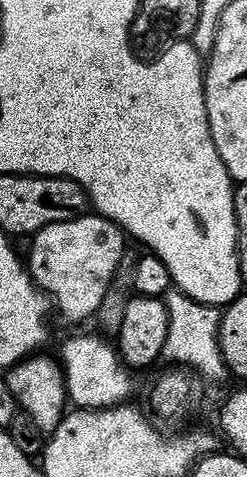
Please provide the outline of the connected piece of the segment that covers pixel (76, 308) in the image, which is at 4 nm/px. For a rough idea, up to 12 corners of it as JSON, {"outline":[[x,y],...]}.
{"outline":[[86,215],[38,229],[27,268],[67,320],[90,320],[126,234]]}

